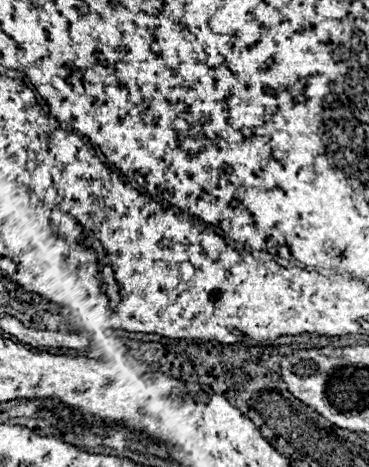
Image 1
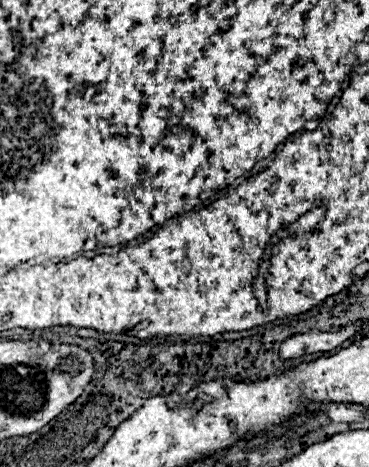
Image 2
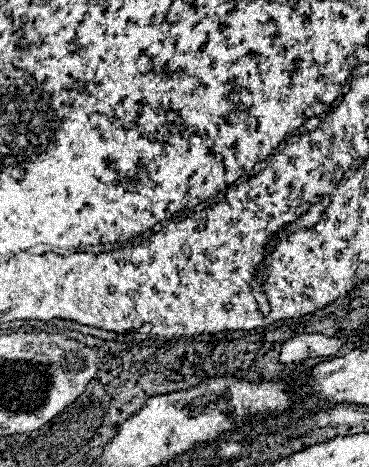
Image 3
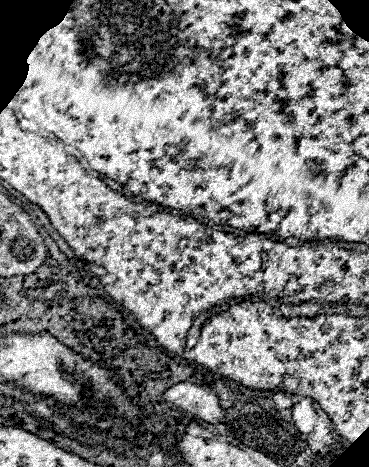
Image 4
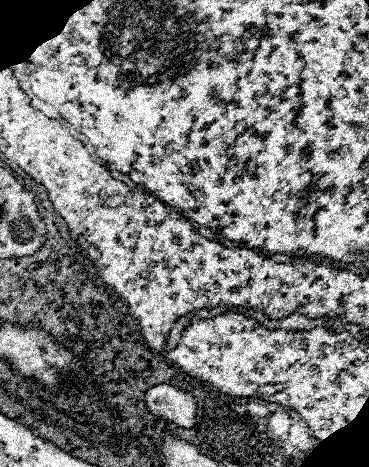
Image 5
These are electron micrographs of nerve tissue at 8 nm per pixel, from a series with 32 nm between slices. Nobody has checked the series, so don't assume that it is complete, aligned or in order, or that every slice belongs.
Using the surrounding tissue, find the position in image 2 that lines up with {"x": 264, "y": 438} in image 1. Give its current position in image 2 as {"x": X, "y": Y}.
{"x": 106, "y": 439}

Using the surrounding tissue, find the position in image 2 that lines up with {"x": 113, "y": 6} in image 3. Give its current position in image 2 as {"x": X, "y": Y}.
{"x": 115, "y": 5}

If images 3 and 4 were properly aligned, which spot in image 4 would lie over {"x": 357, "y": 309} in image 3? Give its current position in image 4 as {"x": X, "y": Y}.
{"x": 260, "y": 407}

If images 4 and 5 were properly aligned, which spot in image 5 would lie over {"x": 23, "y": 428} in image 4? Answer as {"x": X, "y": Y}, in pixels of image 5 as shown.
{"x": 3, "y": 412}

